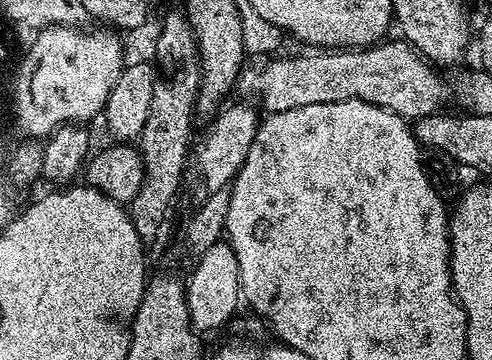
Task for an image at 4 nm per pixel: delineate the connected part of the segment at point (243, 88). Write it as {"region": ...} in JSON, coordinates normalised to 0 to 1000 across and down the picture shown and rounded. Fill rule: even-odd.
{"region":[[[819,106],[789,117],[738,136],[650,136],[596,164],[553,158],[539,186],[498,183],[480,222],[478,250],[490,253],[498,278],[537,294],[545,314],[726,275],[843,336],[900,300],[894,294],[911,275],[911,231],[894,211],[900,206]]]}

